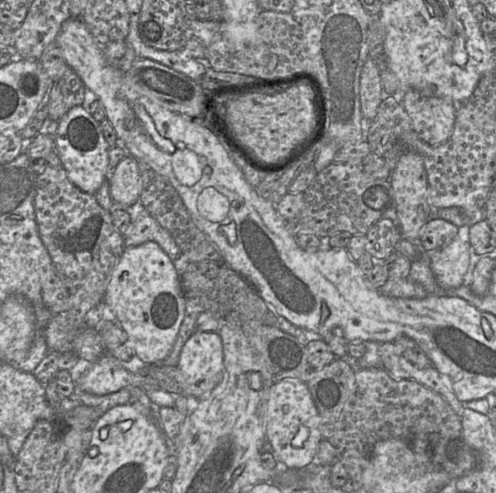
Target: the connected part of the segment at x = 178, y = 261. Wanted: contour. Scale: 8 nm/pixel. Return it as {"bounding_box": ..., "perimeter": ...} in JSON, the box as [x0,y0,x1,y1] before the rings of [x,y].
{"bounding_box":[123,200,189,274],"perimeter":[[[139,200],[127,207],[126,211],[130,215],[130,224],[123,232],[125,247],[154,241],[169,256],[178,274],[182,274],[189,260],[177,245],[171,233],[159,224]]]}

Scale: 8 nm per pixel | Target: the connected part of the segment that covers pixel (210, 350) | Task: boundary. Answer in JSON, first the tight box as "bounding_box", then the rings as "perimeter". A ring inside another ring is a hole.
{"bounding_box":[177,330,224,399],"perimeter":[[[195,330],[183,345],[177,367],[186,381],[186,395],[203,399],[224,377],[223,344],[217,332]]]}

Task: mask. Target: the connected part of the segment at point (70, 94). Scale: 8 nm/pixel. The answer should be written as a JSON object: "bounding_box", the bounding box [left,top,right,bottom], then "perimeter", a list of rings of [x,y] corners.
{"bounding_box":[47,66,87,121],"perimeter":[[[69,66],[60,78],[52,81],[47,115],[49,120],[59,121],[71,108],[82,105],[87,88]]]}

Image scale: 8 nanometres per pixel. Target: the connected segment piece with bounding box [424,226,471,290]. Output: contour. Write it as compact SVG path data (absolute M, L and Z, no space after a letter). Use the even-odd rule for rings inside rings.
M469 226L458 228L457 237L435 252L424 252L437 284L443 290L458 288L464 282L471 258Z

